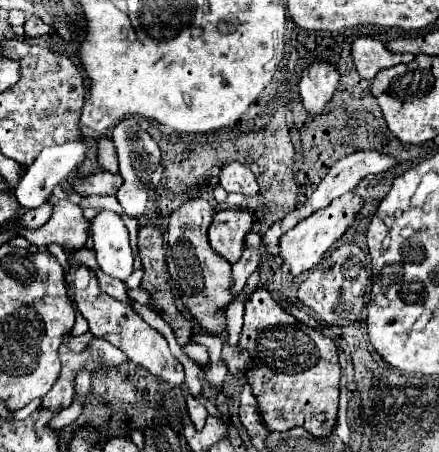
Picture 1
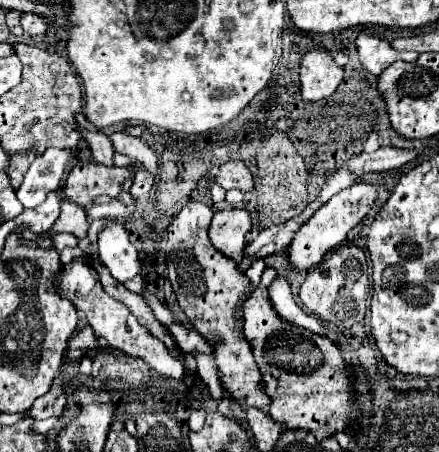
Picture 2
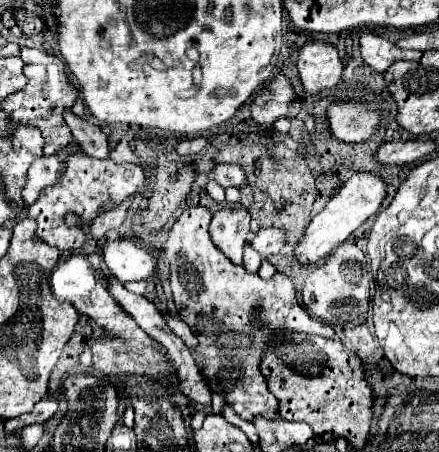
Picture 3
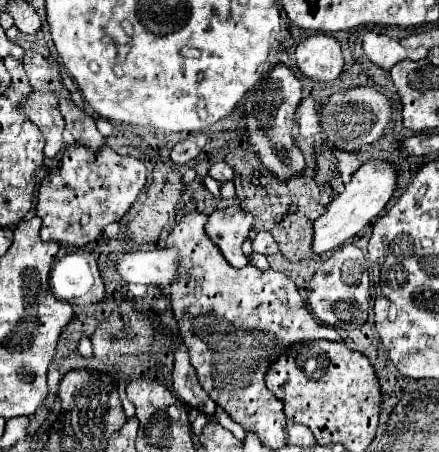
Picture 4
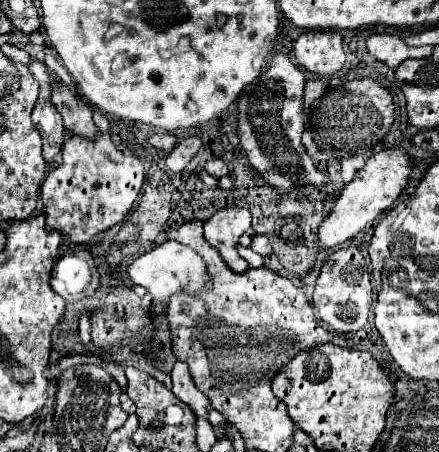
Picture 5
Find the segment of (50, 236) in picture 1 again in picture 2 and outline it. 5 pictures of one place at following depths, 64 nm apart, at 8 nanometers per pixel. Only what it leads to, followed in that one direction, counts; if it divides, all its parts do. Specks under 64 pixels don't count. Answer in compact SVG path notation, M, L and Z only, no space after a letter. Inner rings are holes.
M64 202L62 204L62 212L60 218L56 222L56 228L52 228L52 232L72 232L76 238L84 238L88 232L88 218L86 212L82 208L76 208L74 204Z

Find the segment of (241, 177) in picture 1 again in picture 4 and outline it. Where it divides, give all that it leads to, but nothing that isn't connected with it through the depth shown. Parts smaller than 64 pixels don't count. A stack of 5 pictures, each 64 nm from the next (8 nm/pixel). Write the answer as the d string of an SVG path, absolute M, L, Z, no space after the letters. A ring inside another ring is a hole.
M216 162L210 166L208 174L212 178L216 178L218 182L226 182L226 180L234 180L236 178L236 170L232 166L228 166L226 162Z

